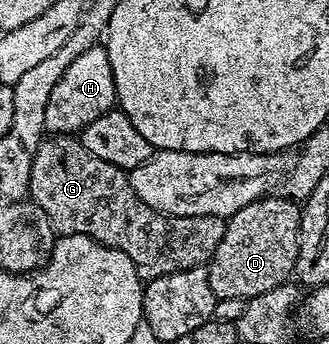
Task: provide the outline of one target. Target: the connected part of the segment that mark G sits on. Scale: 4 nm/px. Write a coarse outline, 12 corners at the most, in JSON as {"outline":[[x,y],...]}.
{"outline":[[71,135],[40,140],[31,202],[144,281],[205,266],[225,220],[150,209]]}

